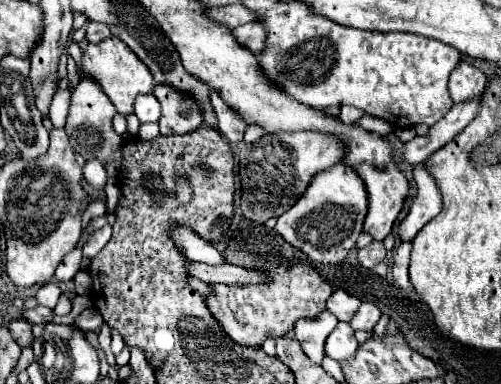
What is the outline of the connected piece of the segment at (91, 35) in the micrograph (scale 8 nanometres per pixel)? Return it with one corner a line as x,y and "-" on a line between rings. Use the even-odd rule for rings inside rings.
90,23
88,25
88,31
86,31
86,39
90,43
100,43
102,39
106,39
110,35
112,33
110,33
110,27
106,23

